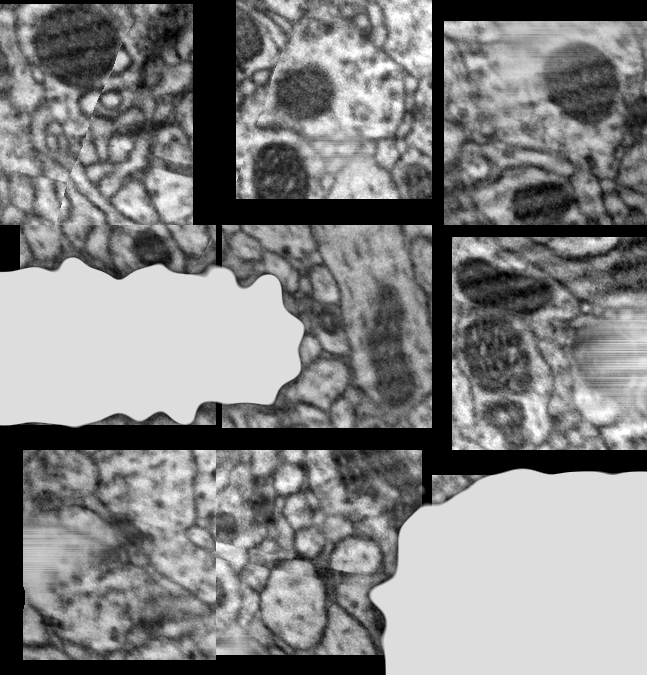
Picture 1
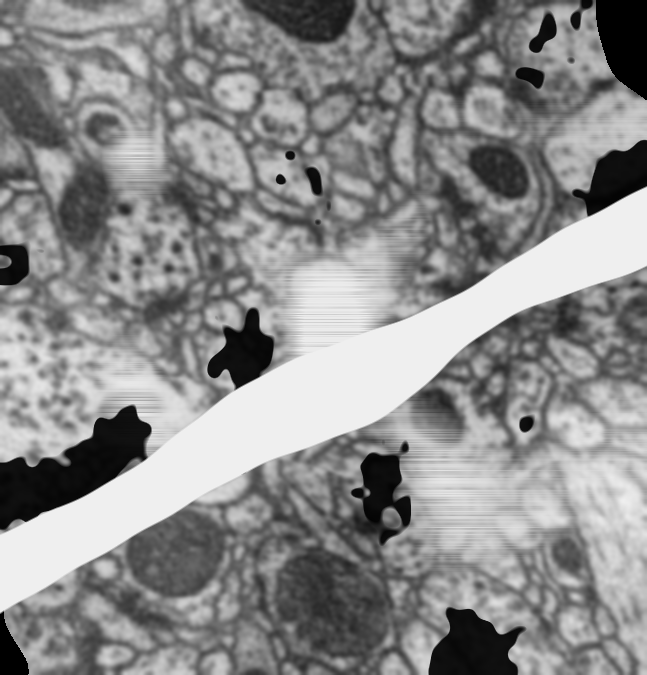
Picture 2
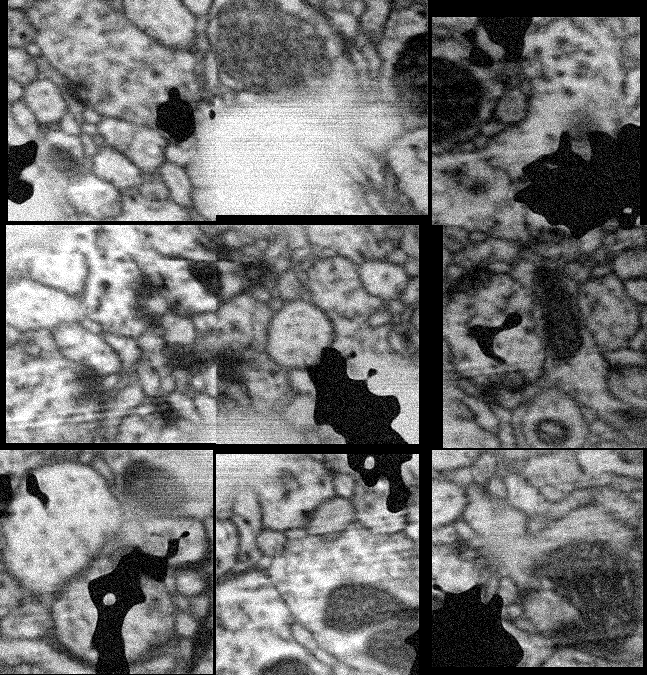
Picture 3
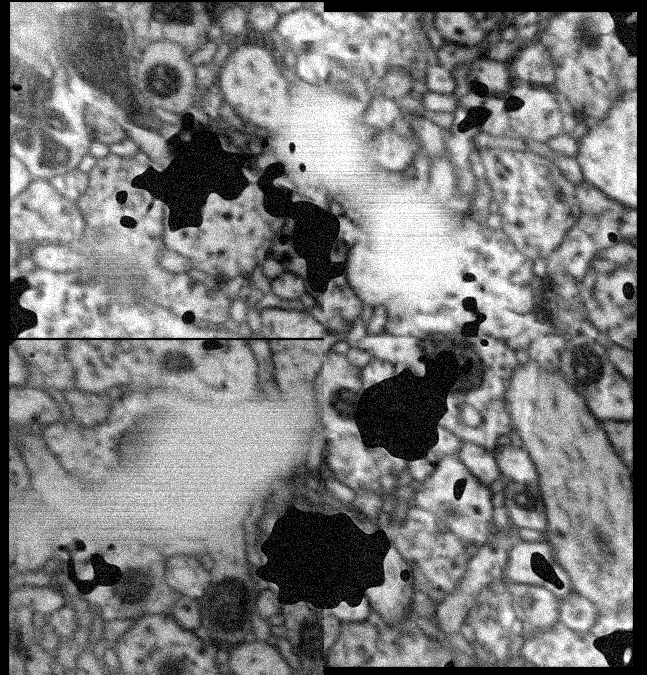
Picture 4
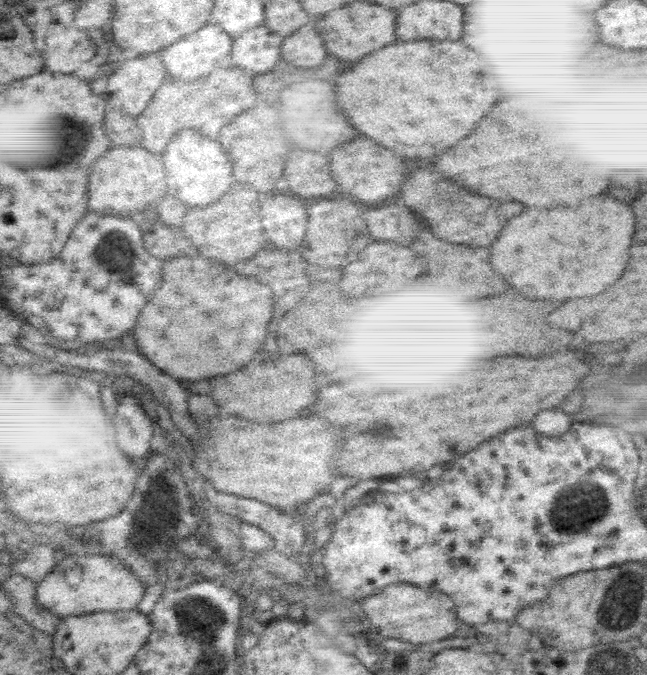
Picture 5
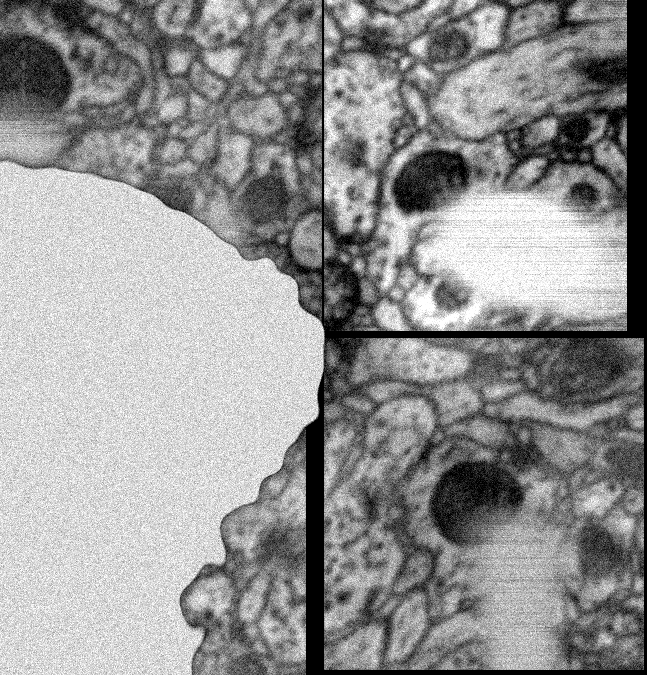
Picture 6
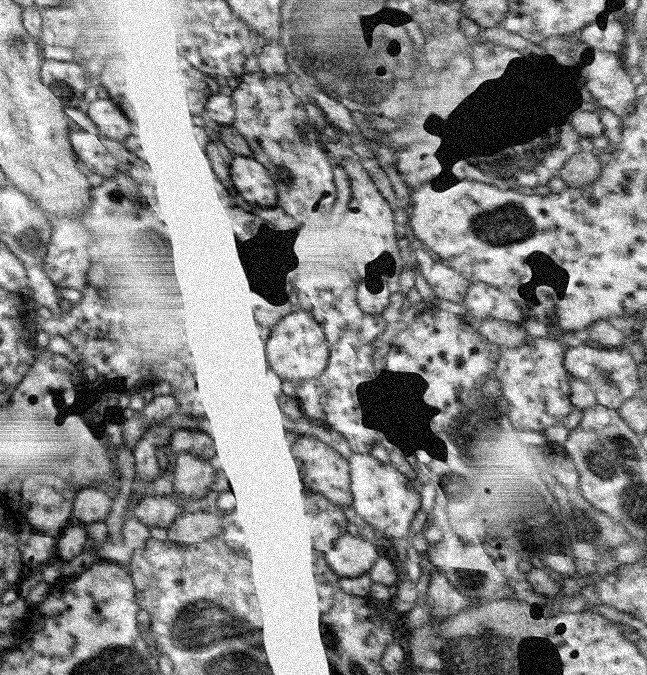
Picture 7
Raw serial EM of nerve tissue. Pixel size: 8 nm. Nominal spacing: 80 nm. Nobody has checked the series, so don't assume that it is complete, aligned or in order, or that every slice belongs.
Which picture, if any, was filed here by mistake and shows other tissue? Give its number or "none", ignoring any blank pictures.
5

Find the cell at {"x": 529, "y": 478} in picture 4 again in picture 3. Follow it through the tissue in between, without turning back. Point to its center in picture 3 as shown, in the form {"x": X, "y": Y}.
{"x": 89, "y": 196}

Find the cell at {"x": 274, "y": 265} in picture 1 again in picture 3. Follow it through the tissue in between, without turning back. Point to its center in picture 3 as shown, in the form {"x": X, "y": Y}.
{"x": 109, "y": 165}

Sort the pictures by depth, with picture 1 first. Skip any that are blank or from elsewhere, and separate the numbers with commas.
1, 6, 4, 7, 2, 3

